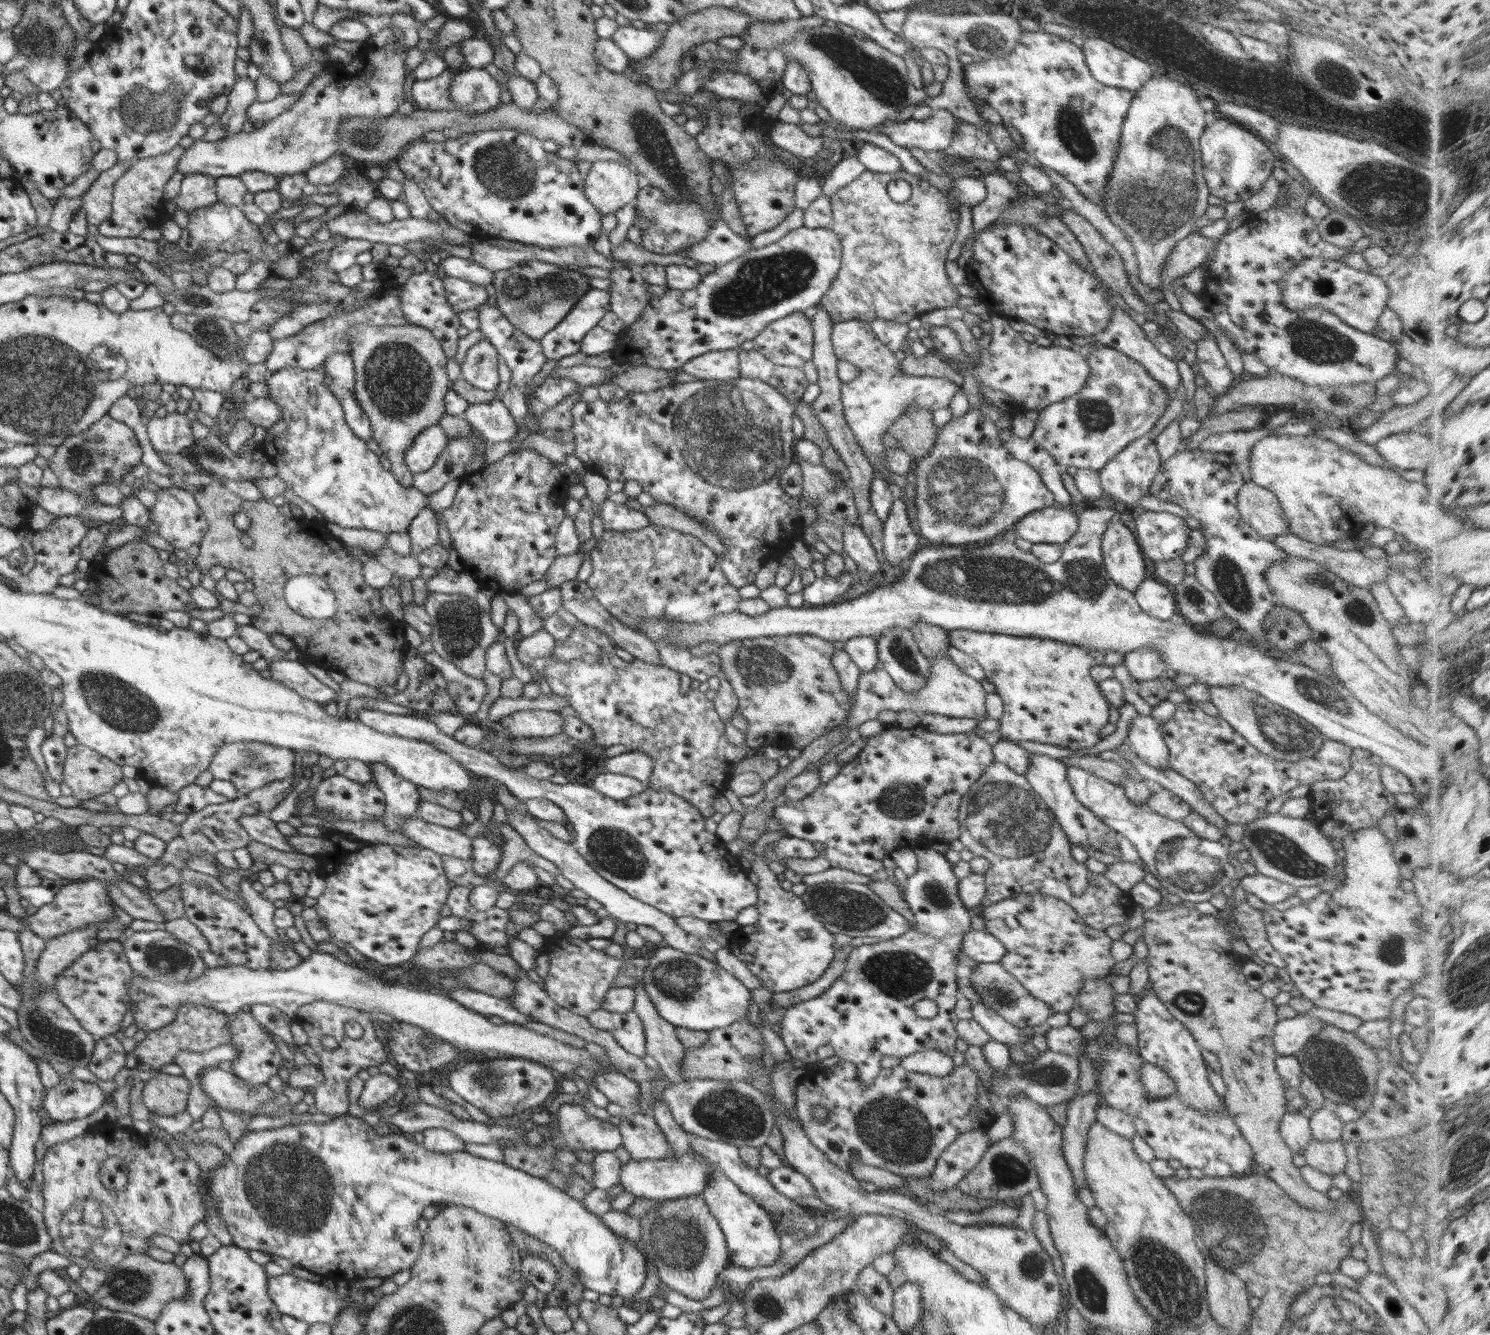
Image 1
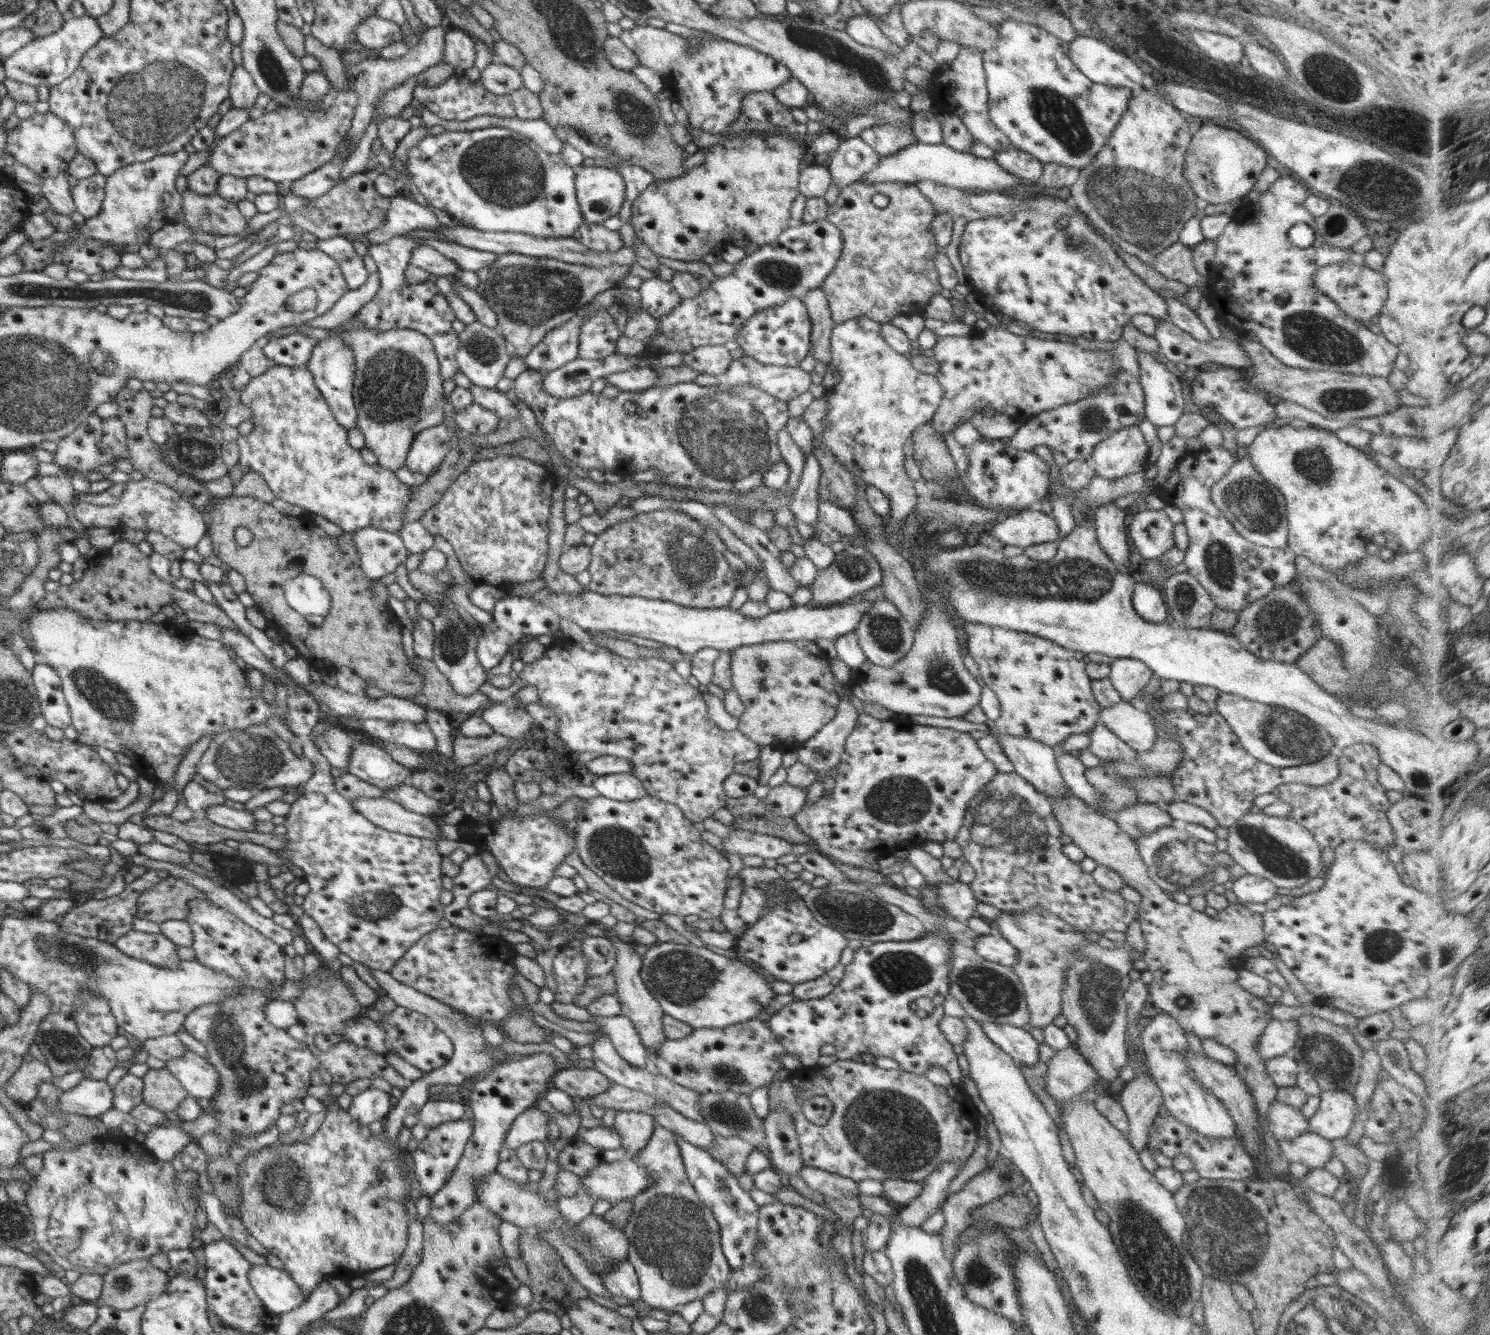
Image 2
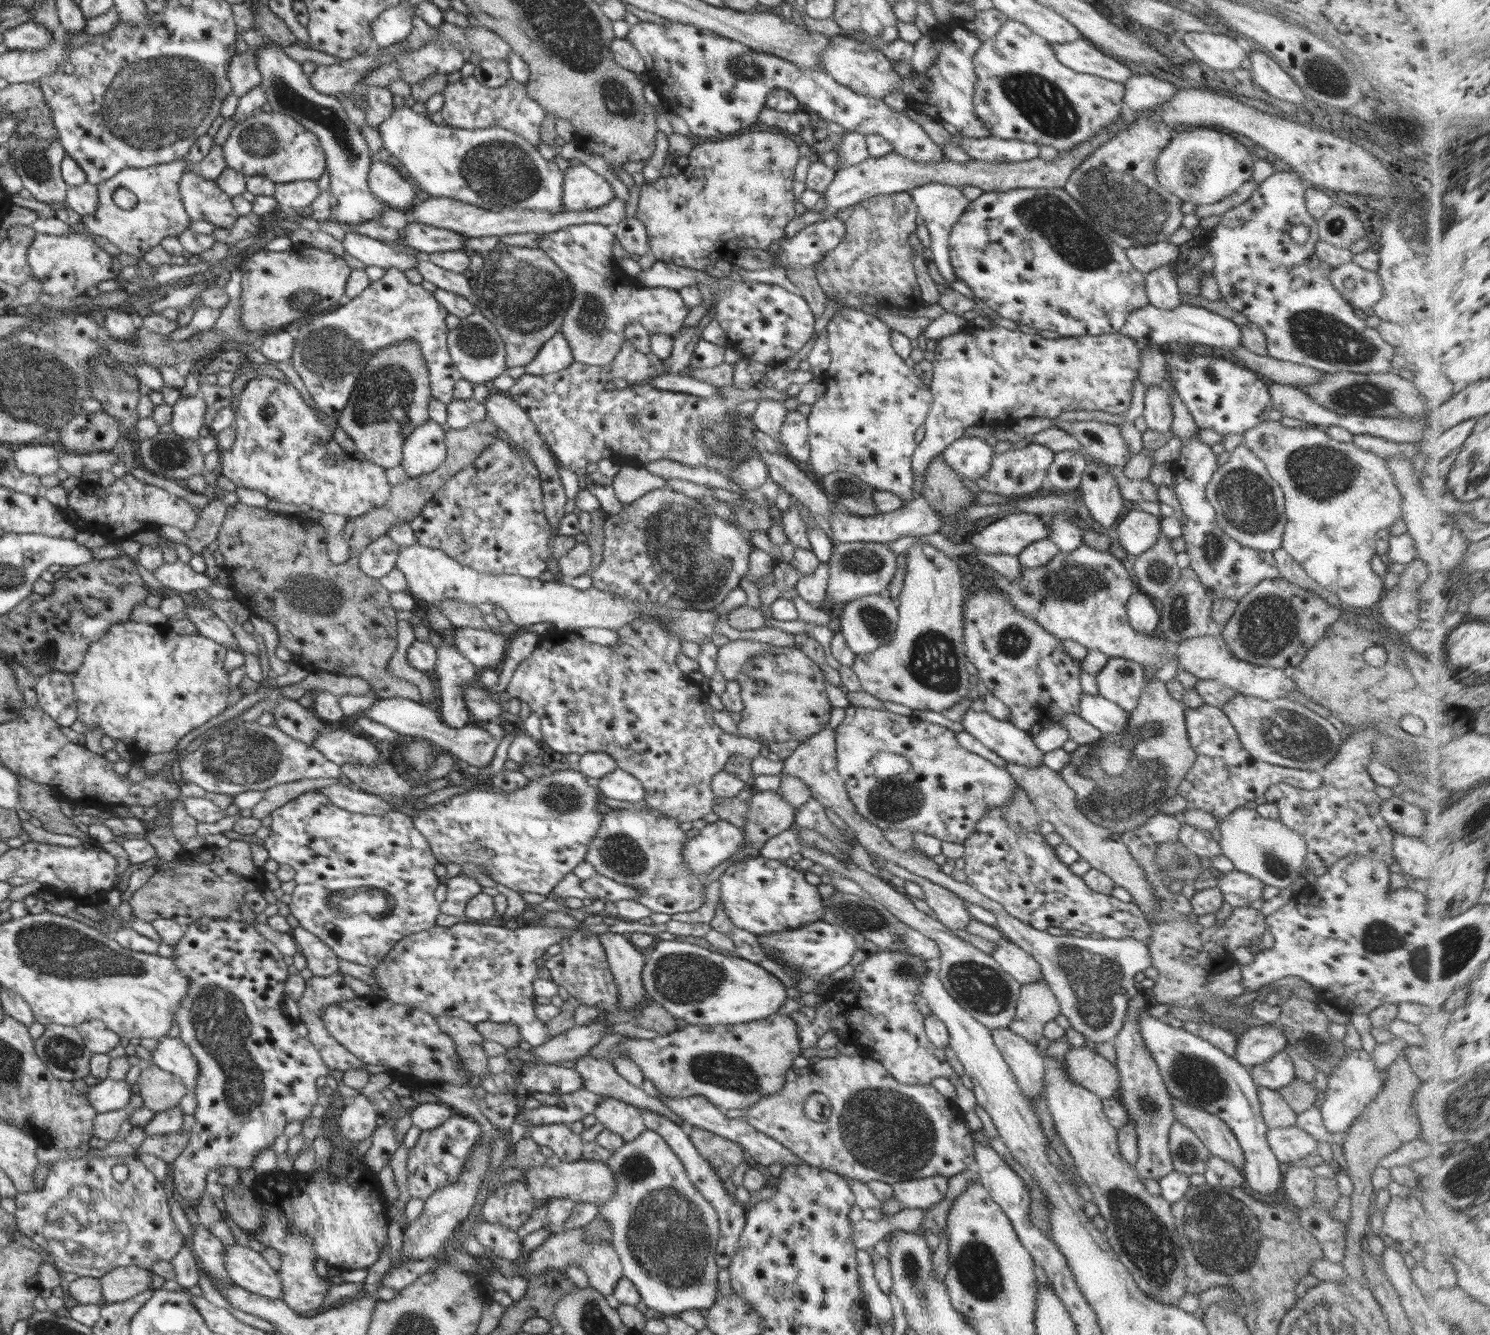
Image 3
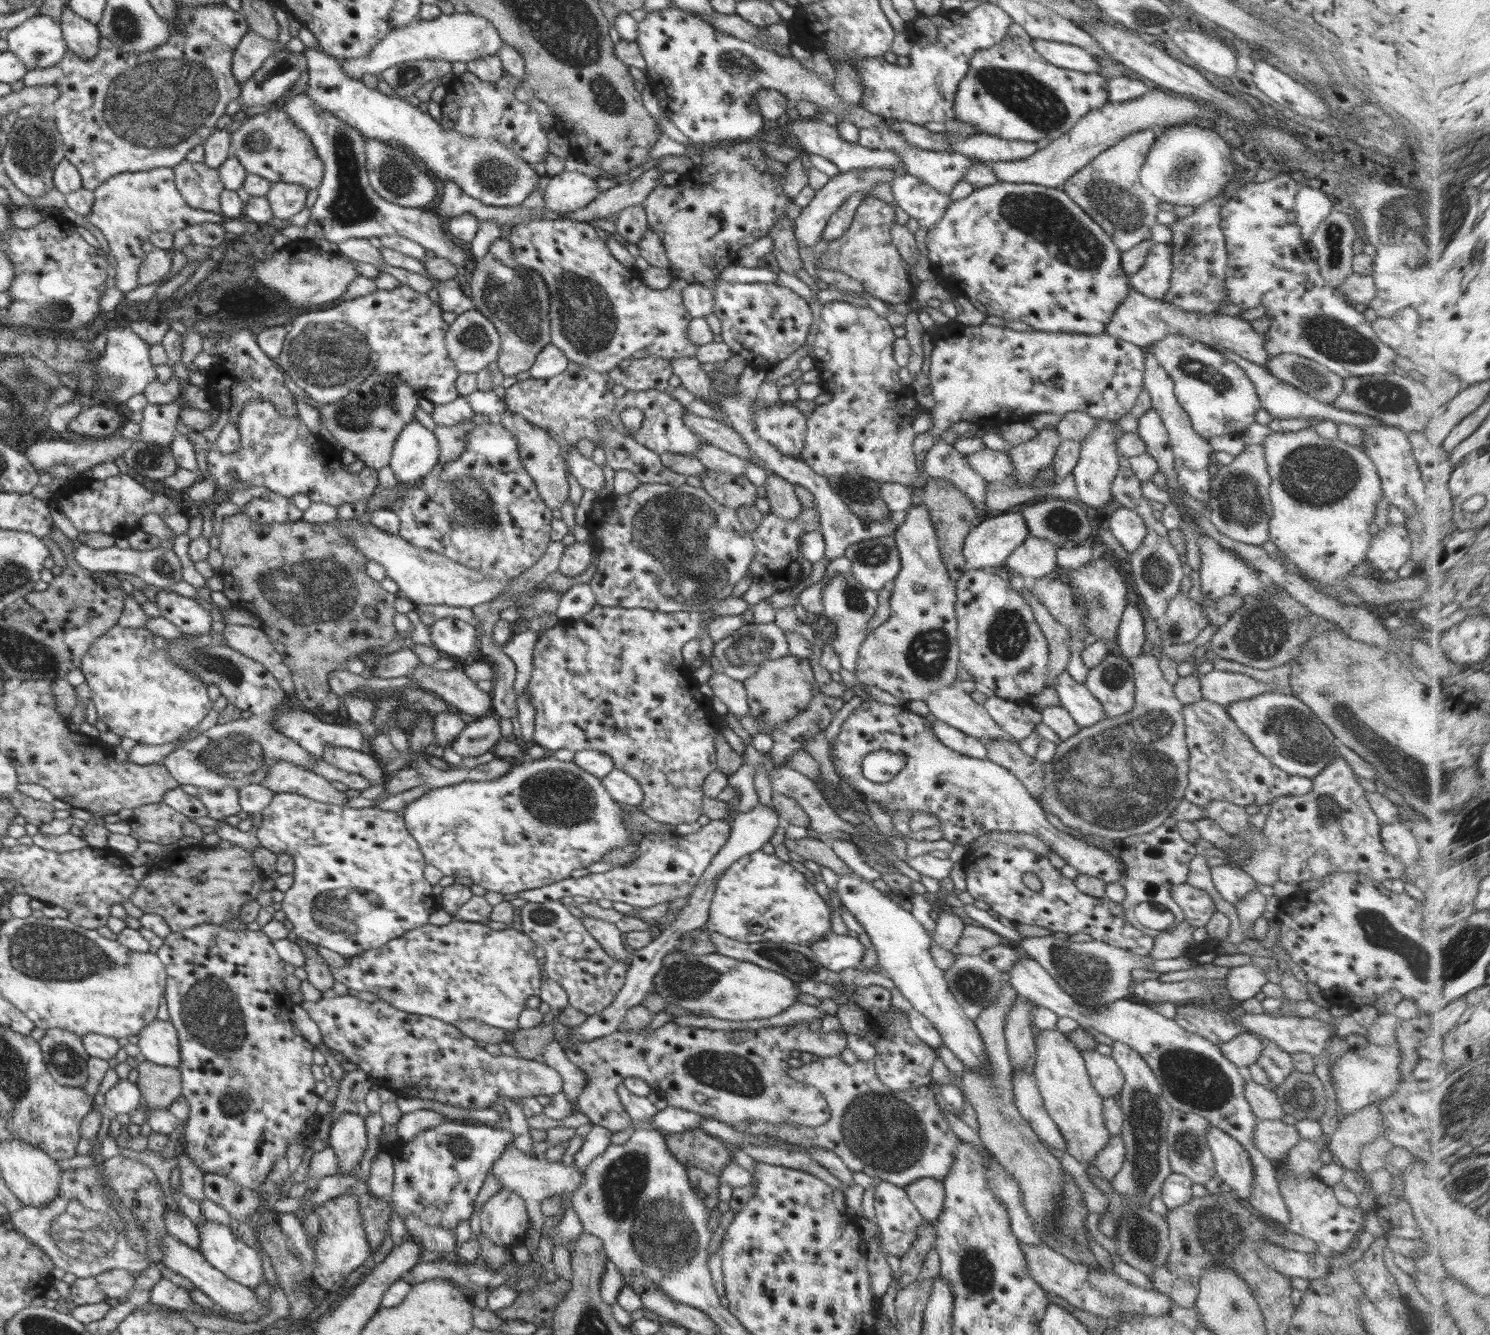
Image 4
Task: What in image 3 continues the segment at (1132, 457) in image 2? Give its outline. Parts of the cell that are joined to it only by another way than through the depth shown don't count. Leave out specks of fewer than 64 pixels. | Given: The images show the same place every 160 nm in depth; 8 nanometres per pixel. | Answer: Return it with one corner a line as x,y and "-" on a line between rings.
1066,420
1060,422
1058,426
1064,432
1066,430
1070,436
1074,436
1094,460
1121,468
1129,461
1126,442
1116,424
1096,422
1096,420
1088,420
1088,422

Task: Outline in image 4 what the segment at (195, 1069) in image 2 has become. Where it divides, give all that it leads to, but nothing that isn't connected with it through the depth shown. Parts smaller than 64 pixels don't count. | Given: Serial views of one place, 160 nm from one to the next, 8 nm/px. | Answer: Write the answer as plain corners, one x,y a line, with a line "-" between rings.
156,1019
139,1034
137,1045
148,1061
160,1066
179,1068
181,1063
179,1036
170,1021

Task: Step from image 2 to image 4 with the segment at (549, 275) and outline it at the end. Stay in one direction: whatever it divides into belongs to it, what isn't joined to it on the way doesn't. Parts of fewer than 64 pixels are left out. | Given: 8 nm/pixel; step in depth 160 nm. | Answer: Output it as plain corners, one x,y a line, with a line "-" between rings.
497,239
482,259
477,259
470,290
473,308
496,327
501,349
496,364
504,377
528,371
542,349
551,343
551,296
539,272
516,265
508,256
512,245
508,239

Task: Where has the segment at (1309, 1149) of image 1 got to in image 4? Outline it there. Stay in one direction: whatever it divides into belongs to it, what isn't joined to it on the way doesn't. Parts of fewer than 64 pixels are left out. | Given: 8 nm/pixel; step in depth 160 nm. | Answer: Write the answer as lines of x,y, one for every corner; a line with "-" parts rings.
1256,1120
1253,1132
1253,1143
1256,1148
1273,1163
1281,1163
1286,1159
1291,1148
1294,1148
1301,1137
1294,1125
1283,1120

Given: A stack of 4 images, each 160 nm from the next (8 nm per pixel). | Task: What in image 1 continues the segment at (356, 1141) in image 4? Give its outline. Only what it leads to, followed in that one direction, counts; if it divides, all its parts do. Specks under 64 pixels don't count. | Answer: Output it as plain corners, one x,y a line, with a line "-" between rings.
379,1073
364,1081
364,1089
358,1104
367,1112
377,1112
385,1102
392,1102
400,1085
396,1079
386,1073

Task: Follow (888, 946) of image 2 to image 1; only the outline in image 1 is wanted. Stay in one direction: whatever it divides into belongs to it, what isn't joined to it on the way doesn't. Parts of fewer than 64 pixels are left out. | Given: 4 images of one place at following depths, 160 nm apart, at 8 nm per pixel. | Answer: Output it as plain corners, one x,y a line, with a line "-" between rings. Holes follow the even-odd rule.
923,844
922,846
914,846
912,848
916,853
916,859
918,860
918,870
914,872
913,876
906,878
903,886
900,887
900,892
903,895
903,900
908,904
910,911
914,914
916,920
916,927
914,930
908,931
904,935
896,936
895,939
880,940
874,944
857,943
854,950
848,955
845,970
842,976
832,984
828,991
820,993
817,997
812,997
810,1000
805,1000
798,1004
794,1004
784,1009
784,1017
778,1024
782,1028
781,1039
783,1040
789,1054
793,1059
801,1060
807,1068
813,1066
818,1061
816,1049
818,1046
831,1046
834,1049
835,1055
839,1056
840,1059
855,1064
856,1068
856,1081
857,1084
872,1084
876,1078
877,1073
882,1069
879,1066
879,1062
884,1056
896,1056
896,1058
904,1058
905,1056
922,1052
923,1050
934,1049
952,1056
953,1052
956,1051
956,1039
959,1037
956,1032
955,1024
959,1021
954,1013
954,1005
957,1001
959,991
957,989
957,977
956,968
958,965
957,956
962,953
962,939
963,936
971,929
970,913
964,908
960,896
958,896
958,878
954,875
953,864
950,864
944,855
936,850
932,850
929,844
-
923,998
929,998
934,1000
938,1005
938,1014
931,1019
921,1019
920,1016
914,1012
914,1004
918,1000

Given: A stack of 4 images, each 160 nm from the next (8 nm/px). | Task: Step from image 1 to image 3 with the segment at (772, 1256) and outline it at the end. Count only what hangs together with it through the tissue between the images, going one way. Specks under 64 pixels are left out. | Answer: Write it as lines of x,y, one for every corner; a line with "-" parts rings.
637,1110
640,1112
641,1120
644,1120
644,1126
646,1129
657,1132
668,1143
668,1146
674,1151
674,1154
678,1156
680,1162
682,1162
684,1170
688,1175
688,1178
692,1181
692,1184
703,1194
705,1199
715,1208
719,1218
719,1237
717,1240
716,1249
716,1262
719,1268
726,1268
731,1263
732,1257
736,1255
736,1247
745,1227
746,1209
743,1204
738,1202
734,1194
728,1194
723,1185
723,1180
715,1173
715,1168
708,1162
692,1144
689,1137
689,1132
684,1128
673,1124
672,1121
668,1121
666,1117
652,1113
652,1110

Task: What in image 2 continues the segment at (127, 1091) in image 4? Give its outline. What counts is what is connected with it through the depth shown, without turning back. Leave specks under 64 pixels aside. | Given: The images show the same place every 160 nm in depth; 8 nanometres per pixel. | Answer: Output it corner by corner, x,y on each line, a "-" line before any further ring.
84,1078
78,1085
59,1094
57,1108
64,1112
94,1118
113,1108
113,1098
113,1090
106,1079

